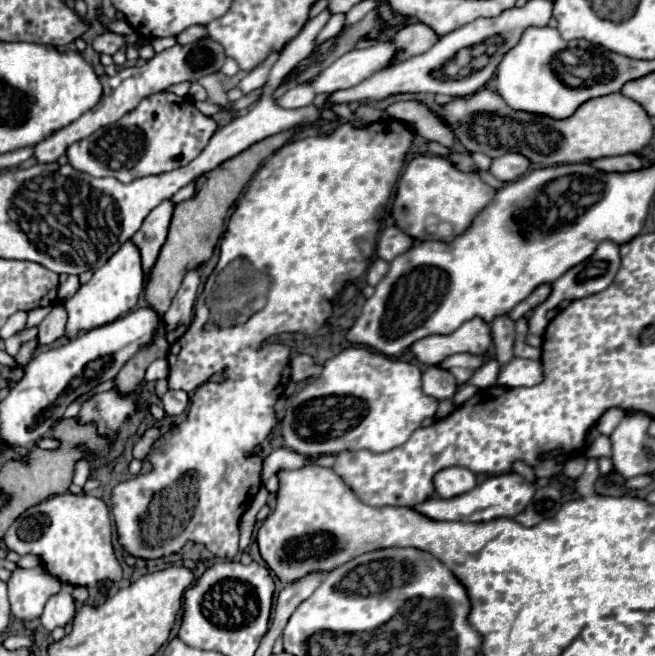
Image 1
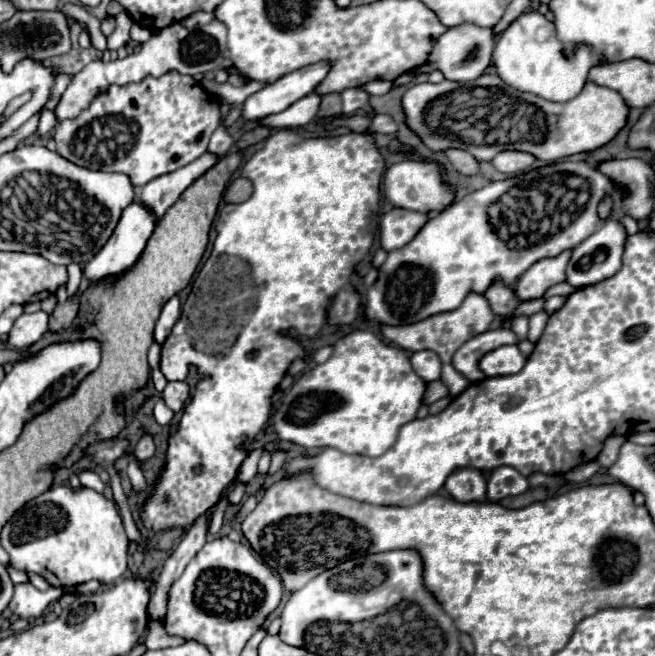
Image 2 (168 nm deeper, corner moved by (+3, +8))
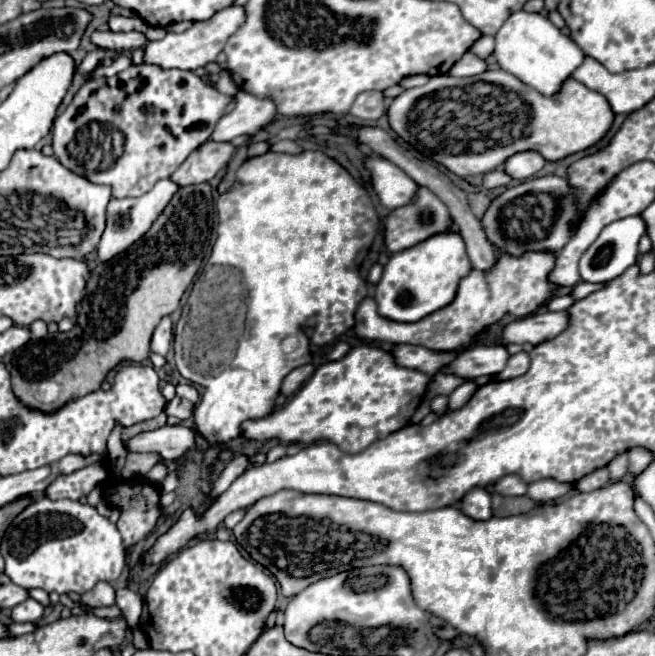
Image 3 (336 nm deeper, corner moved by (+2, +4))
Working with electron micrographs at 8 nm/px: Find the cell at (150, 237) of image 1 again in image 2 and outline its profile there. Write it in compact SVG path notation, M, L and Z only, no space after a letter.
M205 152L201 158L197 158L193 164L187 164L175 172L163 174L151 182L147 182L139 192L139 202L157 218L161 220L163 214L179 200L179 196L189 188L201 174L205 174L213 164L217 162L217 156Z

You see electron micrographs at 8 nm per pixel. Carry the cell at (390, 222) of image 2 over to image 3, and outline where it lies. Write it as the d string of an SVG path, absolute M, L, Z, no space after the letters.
M420 186L418 192L414 194L414 198L410 200L410 204L406 206L400 206L400 208L394 208L388 218L386 218L386 228L384 228L384 234L386 234L386 248L390 252L400 252L400 250L406 250L418 242L424 242L428 240L430 236L436 236L436 234L442 234L442 232L448 232L452 226L452 216L446 208L446 204L432 192L428 190L426 186Z

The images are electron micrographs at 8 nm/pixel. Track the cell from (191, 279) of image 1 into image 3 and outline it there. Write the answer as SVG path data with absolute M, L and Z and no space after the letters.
M166 316L166 318L162 318L162 322L158 324L158 328L152 334L150 352L166 356L170 350L170 342L172 342L172 320L170 320L170 316Z

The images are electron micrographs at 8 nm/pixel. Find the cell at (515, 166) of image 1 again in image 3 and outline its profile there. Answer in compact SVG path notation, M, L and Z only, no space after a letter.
M526 150L526 152L518 152L514 156L510 156L506 160L506 172L516 178L516 180L526 180L530 176L534 176L538 170L542 170L542 166L546 164L546 160L534 152L534 150Z

